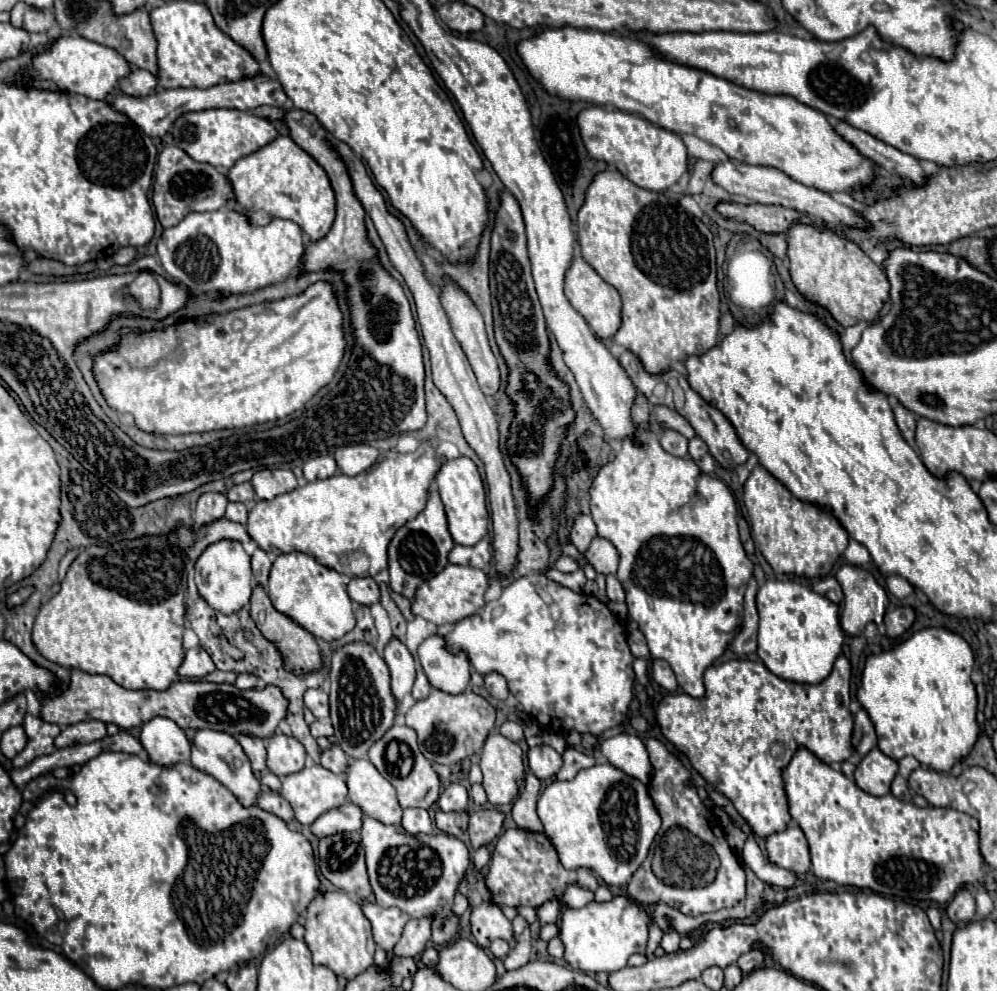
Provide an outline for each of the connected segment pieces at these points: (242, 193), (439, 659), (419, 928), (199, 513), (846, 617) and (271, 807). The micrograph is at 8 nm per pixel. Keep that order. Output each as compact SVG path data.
M279 135L269 145L241 157L229 171L229 181L235 189L239 211L249 215L251 223L265 225L273 217L295 221L311 241L327 235L335 219L335 193L329 177L309 153L305 153L291 137Z
M431 635L419 647L419 663L435 689L441 689L449 695L463 693L469 683L469 661L465 653L451 655L445 649L441 635Z
M421 917L421 919L411 919L405 925L403 937L397 943L397 947L387 955L387 959L391 959L393 955L405 955L405 957L417 957L423 953L423 949L427 947L427 941L431 939L431 917Z
M203 493L197 501L195 511L193 511L193 523L205 525L215 519L221 519L225 515L227 503L229 501L227 501L225 493Z
M843 565L835 577L845 595L841 627L847 635L861 635L867 623L879 625L883 622L889 604L888 595L869 571L855 565Z
M263 789L257 805L277 817L281 817L285 823L291 823L293 821L293 809L291 805L279 795L279 793L271 793L269 789Z

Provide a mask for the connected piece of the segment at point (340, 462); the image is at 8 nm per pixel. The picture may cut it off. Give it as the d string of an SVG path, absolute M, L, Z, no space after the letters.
M345 445L335 451L335 461L343 475L359 475L367 471L377 457L379 451L371 445Z

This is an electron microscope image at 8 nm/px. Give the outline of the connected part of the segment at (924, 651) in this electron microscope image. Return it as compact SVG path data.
M921 629L897 647L869 655L857 701L875 725L879 749L897 761L911 755L935 771L949 771L955 761L961 761L979 739L971 671L969 643L947 629Z

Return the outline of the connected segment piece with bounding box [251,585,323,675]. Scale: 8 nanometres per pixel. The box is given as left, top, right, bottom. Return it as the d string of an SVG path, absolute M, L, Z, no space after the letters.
M259 585L253 589L253 595L251 595L251 617L261 629L261 633L265 633L265 637L269 637L269 641L273 641L277 649L281 649L281 657L285 657L285 669L293 669L293 673L301 673L301 675L321 669L323 659L321 659L321 651L315 637L303 627L299 627L295 621L291 621L287 615L279 613L271 605L265 589Z

